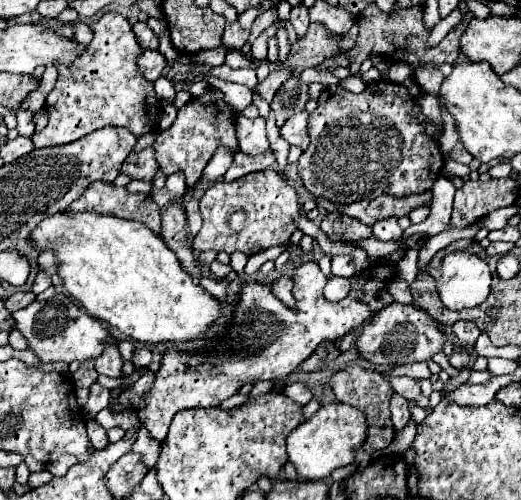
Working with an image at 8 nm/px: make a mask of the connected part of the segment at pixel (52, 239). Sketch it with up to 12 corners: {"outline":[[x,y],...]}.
{"outline":[[67,210],[29,238],[89,316],[149,346],[221,304],[143,222]]}

